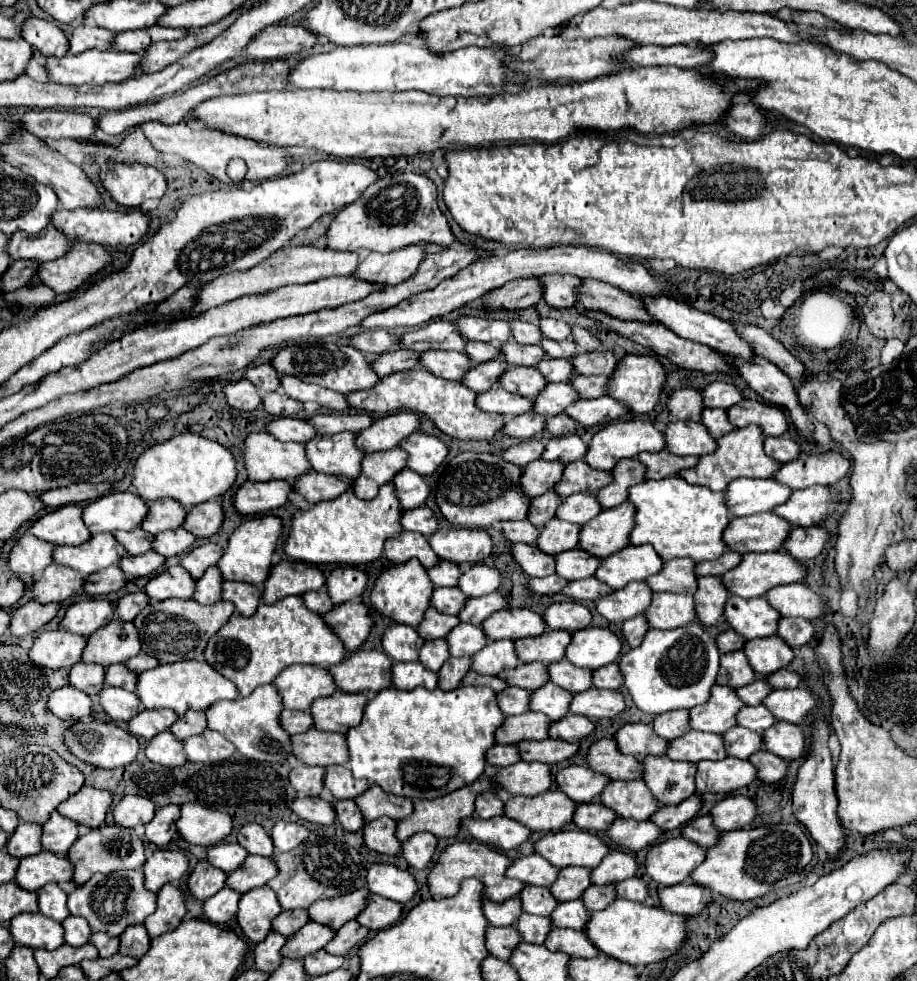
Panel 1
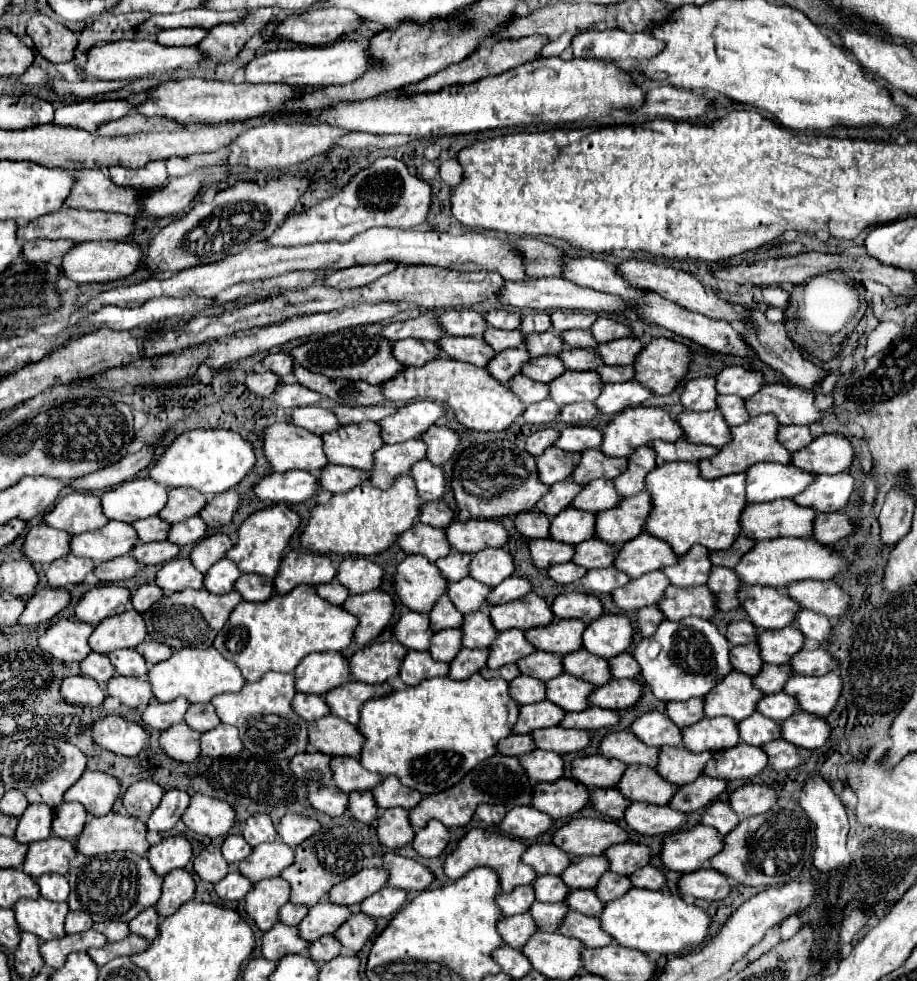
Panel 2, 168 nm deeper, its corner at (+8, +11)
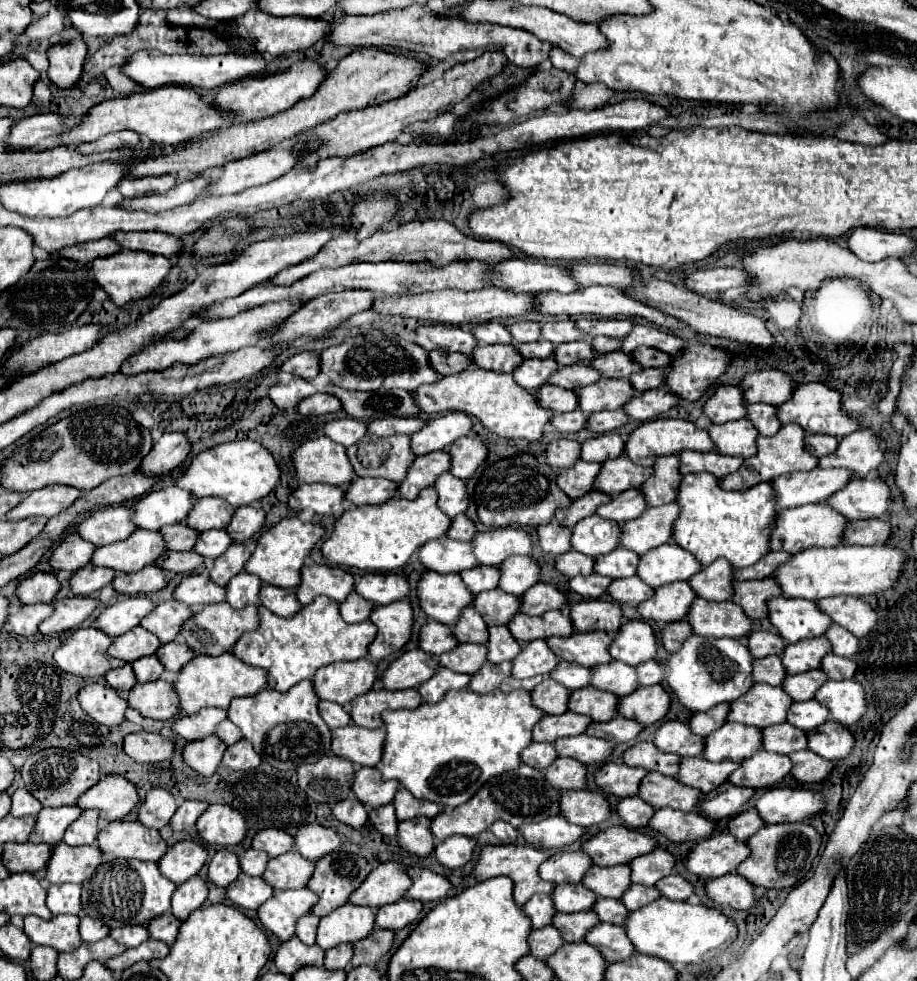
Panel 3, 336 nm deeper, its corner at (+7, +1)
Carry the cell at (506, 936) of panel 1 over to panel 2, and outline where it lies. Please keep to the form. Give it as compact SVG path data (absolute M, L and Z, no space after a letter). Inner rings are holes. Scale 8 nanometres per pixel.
M524 913L524 915L514 915L514 917L504 917L498 923L498 931L506 945L522 949L528 943L528 939L538 931L538 927L532 915Z

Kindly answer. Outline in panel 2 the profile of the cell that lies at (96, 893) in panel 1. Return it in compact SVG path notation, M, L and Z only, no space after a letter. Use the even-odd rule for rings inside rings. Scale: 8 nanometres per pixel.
M132 851L104 853L104 855L78 855L68 873L72 883L68 905L70 909L84 911L92 915L94 921L130 921L140 911L154 907L162 893L162 877L156 875L146 857L136 855Z

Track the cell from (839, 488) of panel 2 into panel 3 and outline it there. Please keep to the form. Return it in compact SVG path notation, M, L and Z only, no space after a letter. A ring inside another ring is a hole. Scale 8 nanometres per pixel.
M877 477L853 479L845 489L839 489L827 501L827 505L839 511L847 521L883 517L889 503L889 487Z

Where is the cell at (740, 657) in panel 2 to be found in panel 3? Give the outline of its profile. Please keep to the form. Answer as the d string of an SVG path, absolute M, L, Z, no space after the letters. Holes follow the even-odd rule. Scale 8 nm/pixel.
M779 655L765 657L765 659L753 659L753 667L755 667L753 681L765 681L769 685L781 685L783 679L787 677Z

